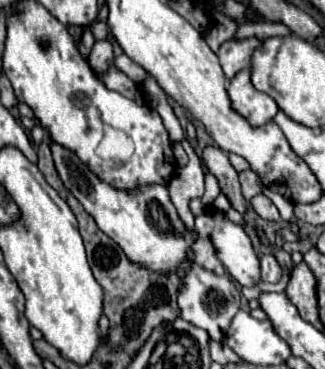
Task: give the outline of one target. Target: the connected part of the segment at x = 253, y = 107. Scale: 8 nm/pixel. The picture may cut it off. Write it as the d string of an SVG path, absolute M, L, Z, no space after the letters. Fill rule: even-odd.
M249 69L239 71L229 81L227 93L229 93L229 99L231 99L231 107L239 115L243 115L249 121L249 125L261 127L261 125L265 125L267 121L271 121L277 115L279 107L277 107L277 103L269 95L257 91L251 85L249 75L251 75Z

